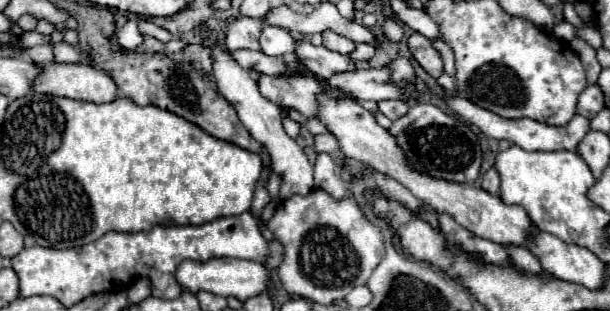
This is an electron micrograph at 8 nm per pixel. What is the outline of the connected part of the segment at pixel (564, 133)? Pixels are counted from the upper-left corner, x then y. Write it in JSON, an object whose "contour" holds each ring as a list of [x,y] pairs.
{"contour":[[[449,96],[447,98],[449,106],[453,108],[455,114],[459,114],[463,120],[475,124],[485,136],[489,138],[495,138],[495,140],[509,140],[511,144],[517,144],[521,146],[523,150],[543,150],[543,152],[555,152],[555,150],[571,150],[575,152],[579,142],[585,138],[585,134],[591,130],[589,126],[589,120],[575,114],[573,120],[567,124],[567,126],[547,126],[547,124],[541,124],[541,122],[535,122],[535,120],[529,120],[529,118],[521,118],[521,120],[509,120],[509,118],[501,118],[497,114],[491,114],[489,110],[483,110],[479,106],[475,106],[473,102],[465,100],[465,98],[459,98],[459,96]]]}

